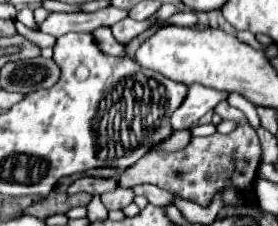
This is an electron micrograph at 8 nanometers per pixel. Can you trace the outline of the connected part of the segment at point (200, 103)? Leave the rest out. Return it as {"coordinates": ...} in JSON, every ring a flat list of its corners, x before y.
{"coordinates":[[190,85,184,103,176,109,176,115,172,115,172,127,174,129,194,127,202,115,212,111,224,99,228,99,228,93,224,91,216,91,212,87,202,85]]}

